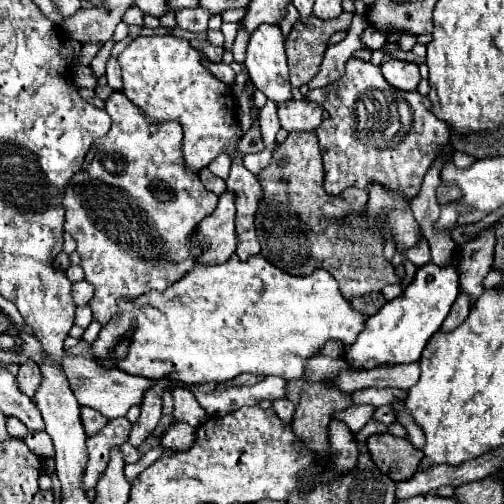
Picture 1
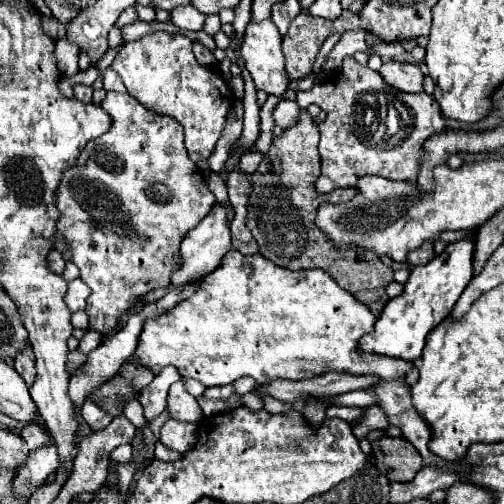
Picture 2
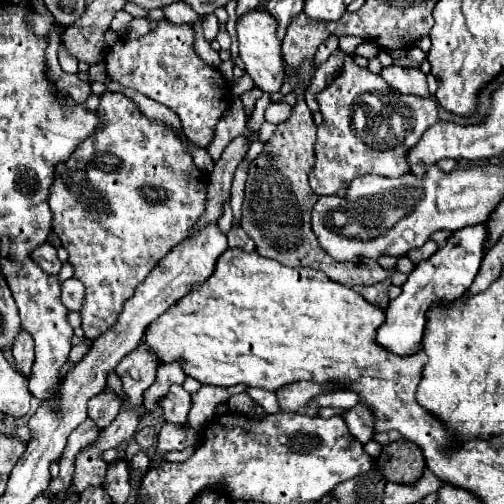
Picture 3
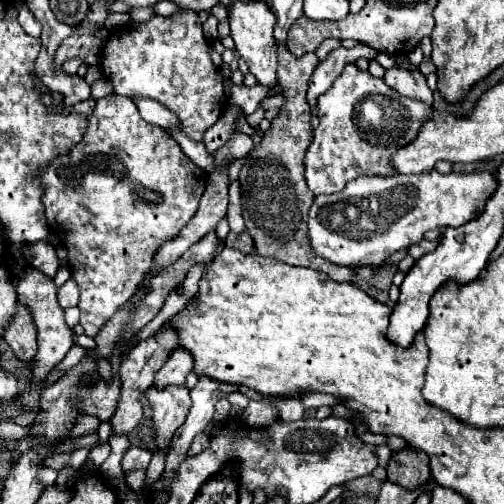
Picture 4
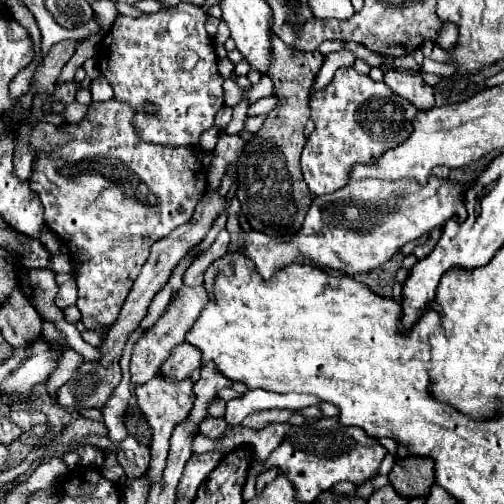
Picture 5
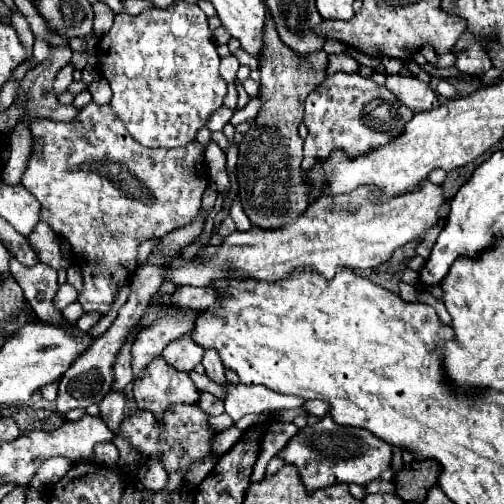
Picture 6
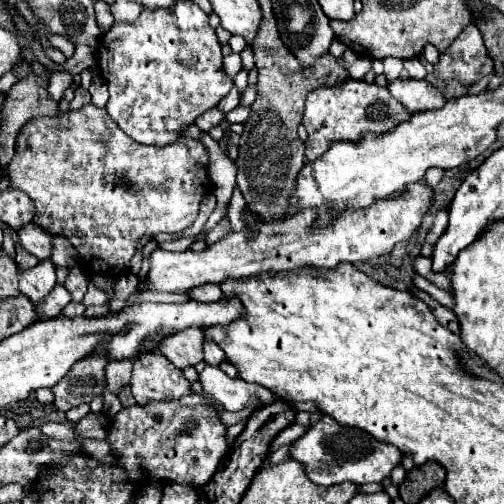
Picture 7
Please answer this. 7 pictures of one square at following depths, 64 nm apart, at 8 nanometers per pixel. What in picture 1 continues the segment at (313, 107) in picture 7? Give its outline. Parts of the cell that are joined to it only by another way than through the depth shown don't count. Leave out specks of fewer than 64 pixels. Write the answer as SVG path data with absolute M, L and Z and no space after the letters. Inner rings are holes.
M350 58L346 72L336 82L310 90L304 100L320 104L330 118L318 128L324 156L324 192L340 194L350 186L366 188L376 180L406 196L416 196L422 178L436 158L440 146L448 142L448 124L432 112L432 102L420 92L392 88L378 66Z

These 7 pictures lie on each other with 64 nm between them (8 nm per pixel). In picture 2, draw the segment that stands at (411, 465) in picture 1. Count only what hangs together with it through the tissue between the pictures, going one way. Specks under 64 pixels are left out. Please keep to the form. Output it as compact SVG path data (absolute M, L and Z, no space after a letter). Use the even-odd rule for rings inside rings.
M382 438L372 442L376 468L390 482L410 482L424 466L420 452L406 438Z

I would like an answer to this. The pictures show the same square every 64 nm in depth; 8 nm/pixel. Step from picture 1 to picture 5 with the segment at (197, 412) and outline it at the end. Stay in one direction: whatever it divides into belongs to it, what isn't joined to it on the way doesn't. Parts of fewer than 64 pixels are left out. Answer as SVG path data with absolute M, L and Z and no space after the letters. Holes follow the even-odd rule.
M156 374L148 384L138 384L134 388L140 412L148 418L148 424L152 424L152 432L154 432L154 444L150 446L152 458L150 458L150 466L146 470L150 484L160 480L160 476L164 472L164 464L168 458L168 446L170 446L170 434L172 434L174 426L180 424L192 410L192 404L196 400L196 396L192 396L192 388L194 388L194 382L190 378L172 380L172 378L166 378L162 374Z

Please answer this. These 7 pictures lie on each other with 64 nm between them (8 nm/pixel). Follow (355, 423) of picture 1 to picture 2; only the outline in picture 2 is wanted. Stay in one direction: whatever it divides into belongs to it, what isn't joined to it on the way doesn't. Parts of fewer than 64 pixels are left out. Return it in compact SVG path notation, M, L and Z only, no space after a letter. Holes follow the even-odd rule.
M328 406L326 410L326 418L344 418L346 422L354 424L358 420L358 416L362 414L360 408L342 408L342 406Z

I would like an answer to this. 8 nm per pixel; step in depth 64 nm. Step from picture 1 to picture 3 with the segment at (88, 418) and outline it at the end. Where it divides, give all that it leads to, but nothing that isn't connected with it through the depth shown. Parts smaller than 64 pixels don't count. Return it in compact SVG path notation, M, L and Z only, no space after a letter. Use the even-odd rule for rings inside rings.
M104 388L104 392L92 396L90 400L90 418L98 424L98 428L106 428L116 418L120 404L122 404L120 396Z

